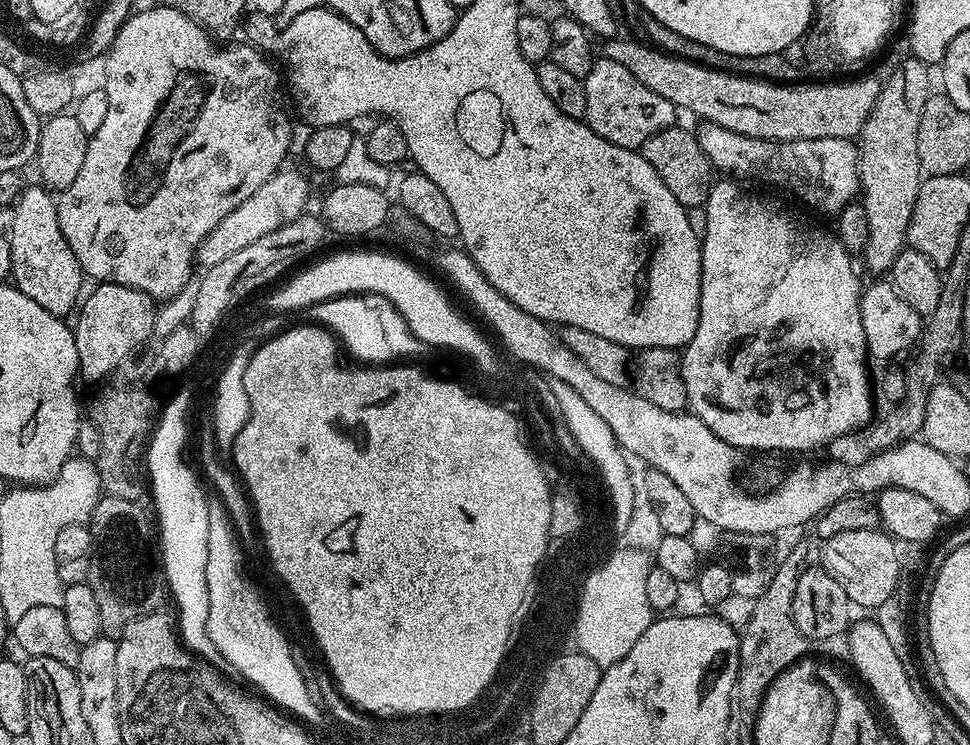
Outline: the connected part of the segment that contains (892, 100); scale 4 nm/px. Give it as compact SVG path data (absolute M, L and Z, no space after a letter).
M913 56L906 57L883 83L874 110L867 116L858 137L862 203L870 226L862 259L874 272L887 273L905 247L910 214L917 201L924 173L918 158L918 125L922 109L932 95L929 67Z

